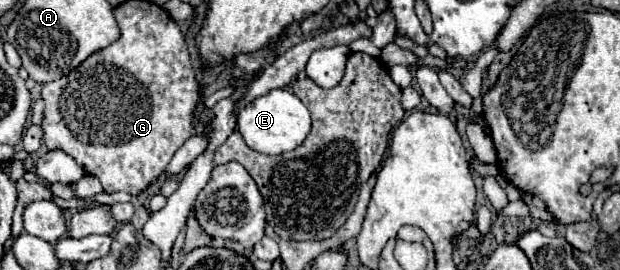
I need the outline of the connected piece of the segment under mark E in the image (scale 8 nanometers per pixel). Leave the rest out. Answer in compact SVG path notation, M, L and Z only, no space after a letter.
M272 89L270 93L256 97L238 113L238 131L250 149L266 155L280 155L292 151L306 139L310 133L310 113L292 91Z

